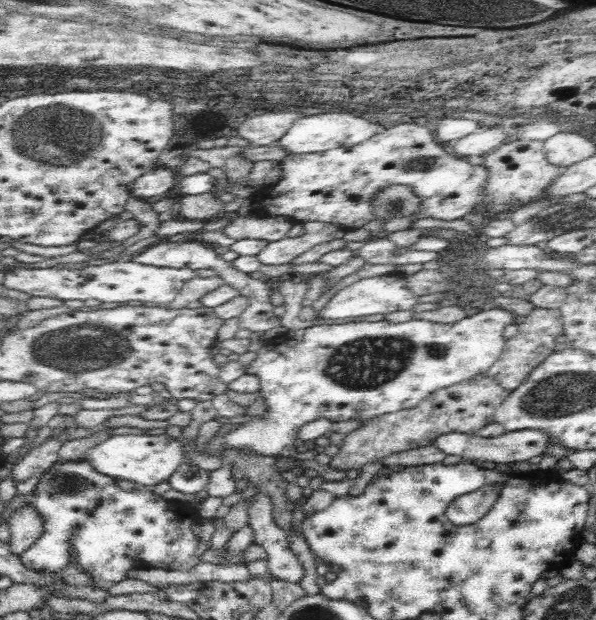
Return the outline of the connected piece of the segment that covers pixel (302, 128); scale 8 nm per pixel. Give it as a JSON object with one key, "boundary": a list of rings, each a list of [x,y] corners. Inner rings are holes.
{"boundary":[[[320,113],[292,123],[277,141],[286,153],[320,153],[362,143],[362,119],[350,113]]]}

